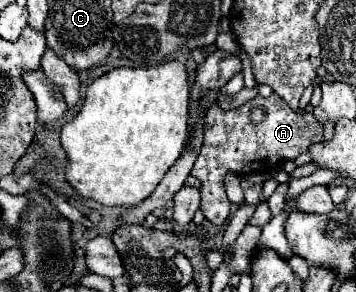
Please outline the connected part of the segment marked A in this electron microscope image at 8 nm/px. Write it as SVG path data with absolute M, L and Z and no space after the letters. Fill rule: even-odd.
M272 94L270 98L256 96L234 110L222 110L218 104L210 104L204 116L204 142L190 172L202 182L202 214L206 220L212 224L224 224L228 218L230 200L224 190L224 178L228 172L244 176L262 168L276 168L284 160L296 160L310 148L310 144L322 142L322 132L324 126L318 126L318 122L304 122L302 116L298 116L290 106L286 106L286 102L282 102L282 98L278 98L278 94ZM252 106L262 106L266 110L266 120L258 126L250 122Z

